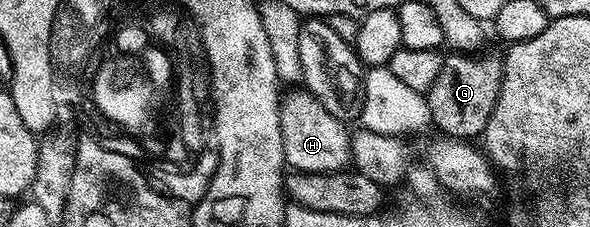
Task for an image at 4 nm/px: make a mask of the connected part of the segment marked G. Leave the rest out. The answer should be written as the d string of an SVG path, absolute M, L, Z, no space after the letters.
M451 54L444 59L441 74L433 81L433 86L425 93L431 123L437 129L459 142L482 137L489 118L495 109L499 97L499 87L503 81L502 59L487 56L484 60L475 60L471 54Z

